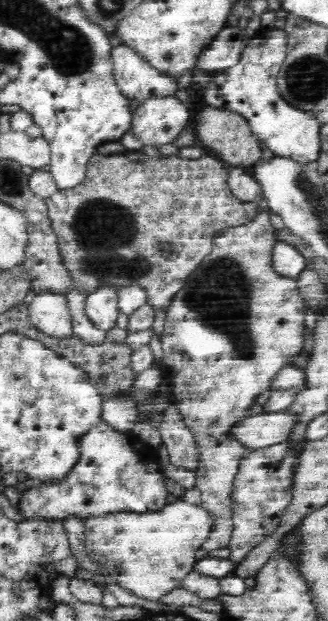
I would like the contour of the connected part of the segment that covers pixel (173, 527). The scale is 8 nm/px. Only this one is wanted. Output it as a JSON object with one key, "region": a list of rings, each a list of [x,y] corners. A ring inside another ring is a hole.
{"region":[[[177,499],[175,502],[167,503],[164,508],[161,508],[158,512],[108,512],[108,514],[102,514],[102,516],[88,516],[83,519],[84,527],[84,544],[87,554],[97,563],[104,568],[109,576],[116,578],[117,584],[125,588],[129,593],[138,596],[138,598],[144,598],[144,600],[160,601],[162,597],[169,594],[175,588],[181,586],[184,577],[193,571],[193,566],[196,562],[196,552],[198,548],[203,545],[203,542],[211,534],[214,528],[215,520],[212,518],[211,512],[208,512],[202,505],[194,506],[183,499]]]}

